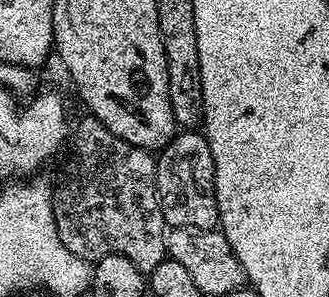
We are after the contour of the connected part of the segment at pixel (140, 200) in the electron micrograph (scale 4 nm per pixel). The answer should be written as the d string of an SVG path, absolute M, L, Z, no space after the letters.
M84 116L79 127L73 130L70 131L69 145L66 147L67 163L63 166L63 175L59 183L54 183L51 191L53 216L61 244L65 244L73 256L81 256L92 264L110 254L120 254L133 260L144 276L150 275L151 270L167 257L169 229L167 221L163 219L155 183L156 155L121 140L121 136L113 136L113 132L109 132L101 120L90 116Z

